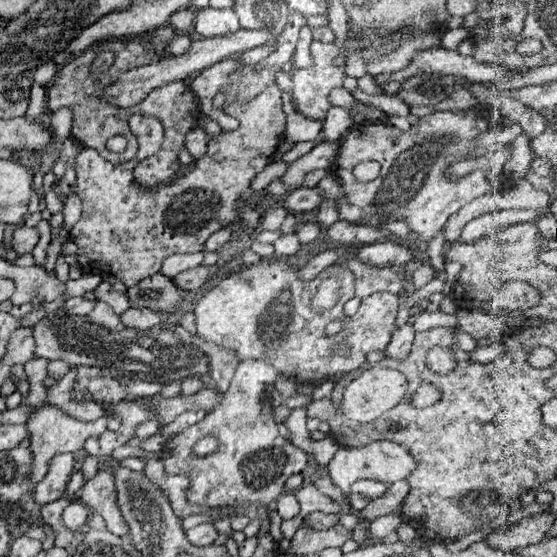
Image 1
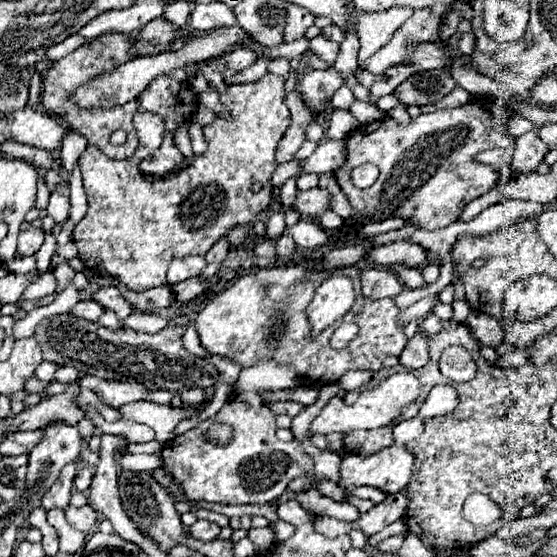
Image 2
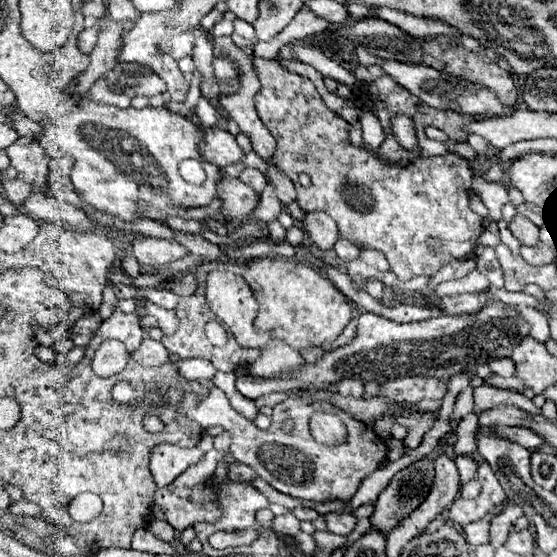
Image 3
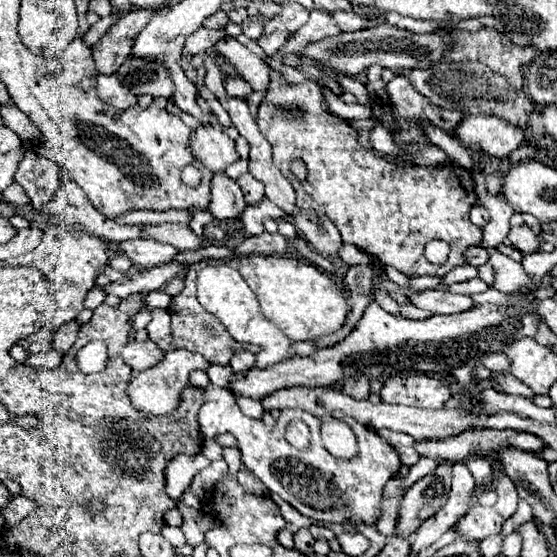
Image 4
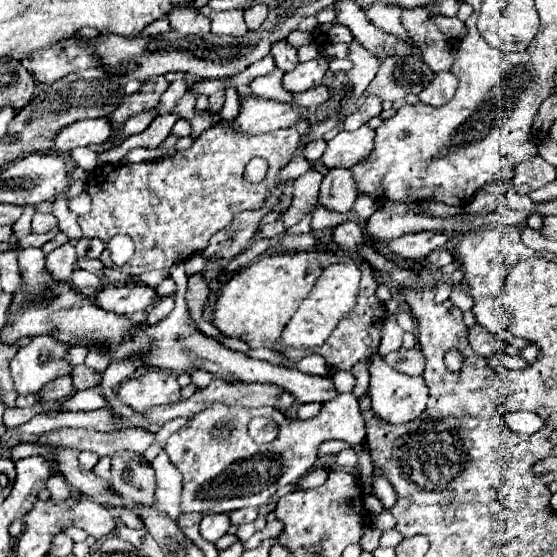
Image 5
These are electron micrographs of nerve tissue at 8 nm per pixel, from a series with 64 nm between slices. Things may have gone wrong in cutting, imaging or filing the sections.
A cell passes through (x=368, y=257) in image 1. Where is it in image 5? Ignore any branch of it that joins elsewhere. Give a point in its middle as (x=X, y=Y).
(x=414, y=248)

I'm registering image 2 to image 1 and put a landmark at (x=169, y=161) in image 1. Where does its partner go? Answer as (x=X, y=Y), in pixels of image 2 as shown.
(x=176, y=155)

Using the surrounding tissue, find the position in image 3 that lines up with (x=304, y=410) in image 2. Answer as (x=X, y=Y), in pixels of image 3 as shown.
(x=246, y=401)

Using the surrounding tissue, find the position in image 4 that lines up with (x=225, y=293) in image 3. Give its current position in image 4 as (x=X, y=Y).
(x=219, y=289)

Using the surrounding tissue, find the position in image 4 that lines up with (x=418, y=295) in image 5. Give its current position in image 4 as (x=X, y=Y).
(x=135, y=294)

